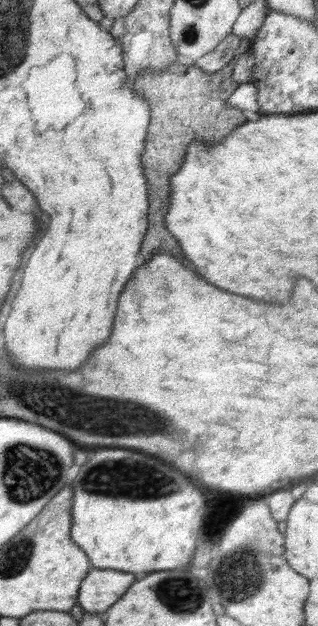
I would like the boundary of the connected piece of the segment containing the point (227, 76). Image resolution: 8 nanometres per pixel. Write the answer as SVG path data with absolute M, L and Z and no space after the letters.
M231 60L229 66L220 68L217 72L204 73L195 65L187 66L177 62L173 66L167 66L161 70L142 70L133 80L132 87L139 94L142 94L142 97L149 103L151 110L144 149L140 156L144 177L146 182L148 182L149 197L149 228L143 237L140 251L137 253L140 262L147 262L153 256L153 253L159 250L165 250L165 252L169 252L175 258L183 258L182 250L177 247L174 237L164 225L164 218L170 205L170 176L181 168L190 142L203 141L208 147L212 147L246 121L242 110L231 106L227 102L229 96L240 85L236 80L233 80L233 67L235 67L235 60Z

